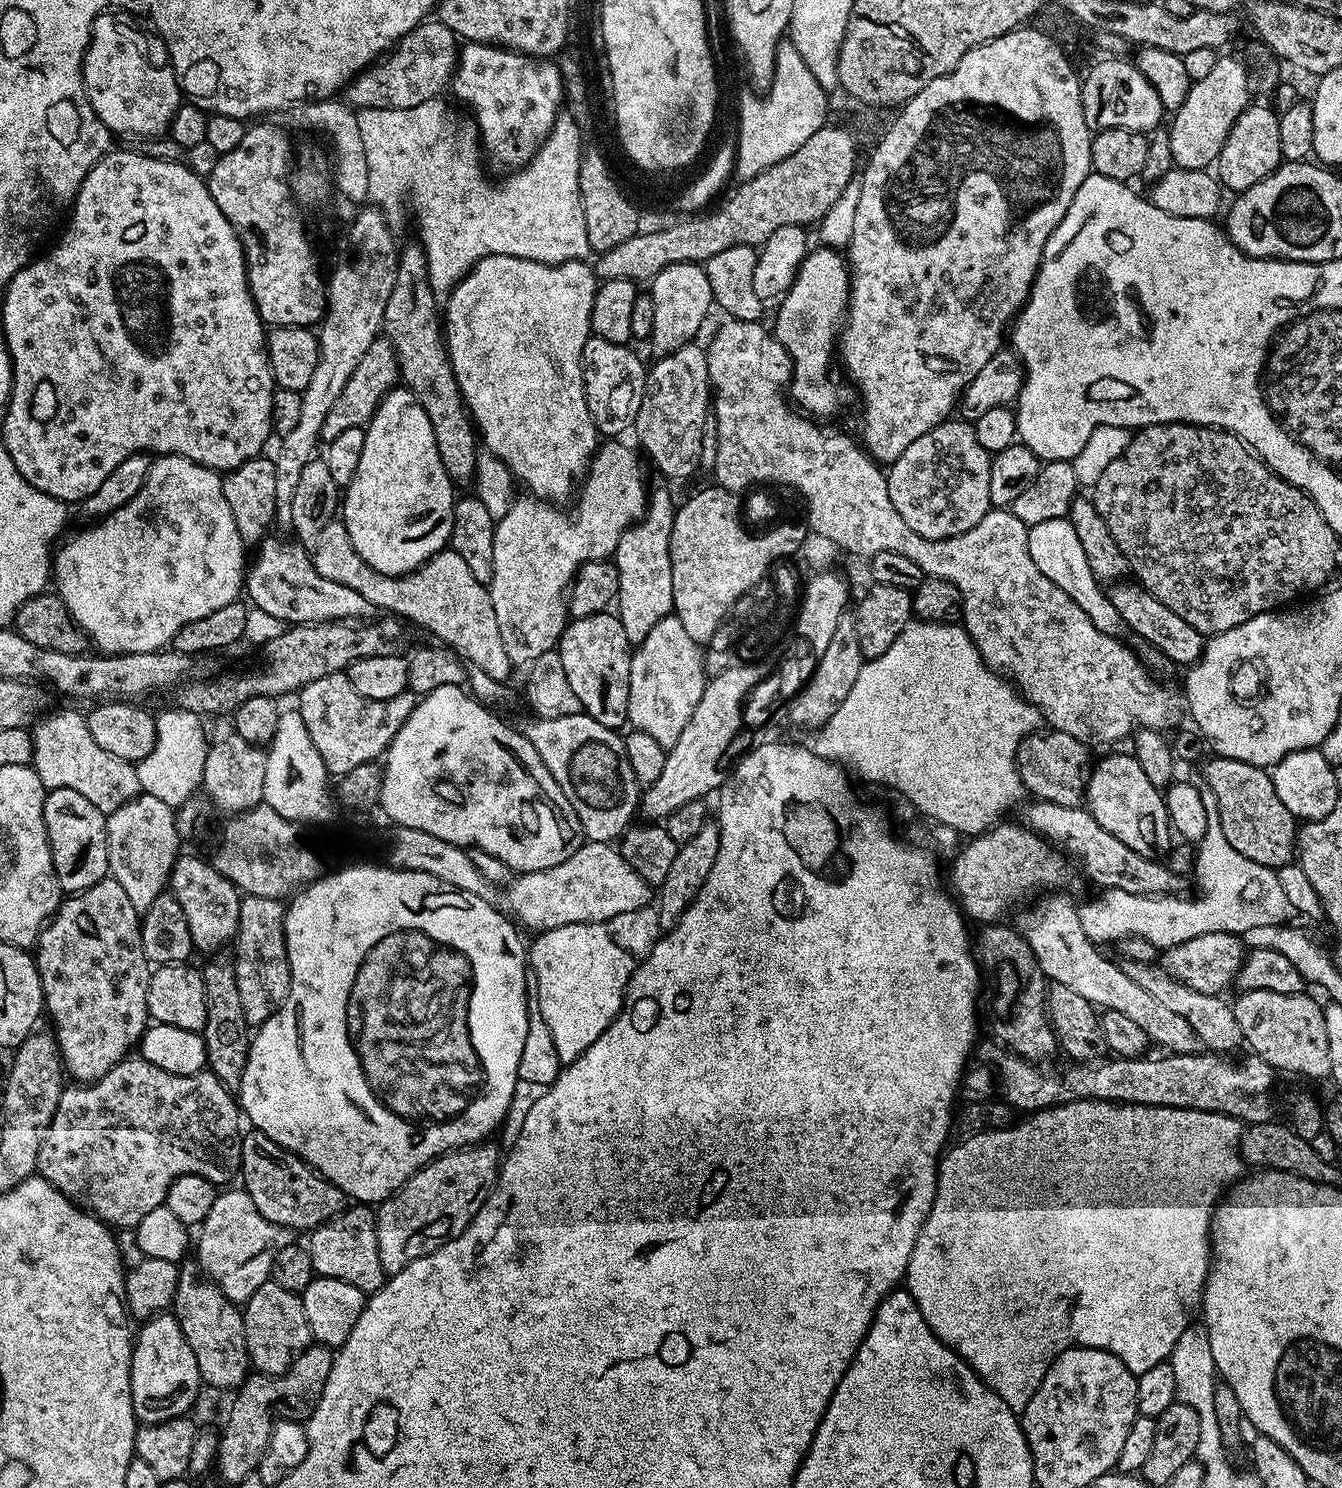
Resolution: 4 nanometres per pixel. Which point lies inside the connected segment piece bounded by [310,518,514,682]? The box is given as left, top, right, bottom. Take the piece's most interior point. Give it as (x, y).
(442, 596)

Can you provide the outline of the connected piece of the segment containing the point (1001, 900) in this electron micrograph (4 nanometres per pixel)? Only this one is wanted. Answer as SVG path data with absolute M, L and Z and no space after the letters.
M1020 822L1000 824L983 832L971 837L965 843L968 845L955 853L956 861L952 864L950 892L969 921L995 924L1005 919L1004 915L1011 910L1015 900L1024 899L1035 888L1045 884L1048 890L1059 889L1056 887L1064 880L1066 860L1043 836Z

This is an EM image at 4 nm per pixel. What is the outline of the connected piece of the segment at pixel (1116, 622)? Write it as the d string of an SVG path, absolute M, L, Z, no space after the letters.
M1068 518L1051 520L1039 526L1029 527L1028 545L1030 556L1034 558L1034 566L1054 582L1070 597L1100 630L1117 638L1125 635L1124 619L1114 610L1114 602L1110 602L1107 591L1102 587L1101 581L1097 580L1094 570L1090 570L1087 556L1082 550L1081 539Z

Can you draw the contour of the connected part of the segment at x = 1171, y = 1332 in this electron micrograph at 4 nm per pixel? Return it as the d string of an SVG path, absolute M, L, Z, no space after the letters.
M1076 1100L1072 1104L1057 1104L1055 1108L1041 1110L1035 1114L1029 1115L1019 1124L1013 1123L1005 1128L992 1128L976 1132L971 1136L963 1137L959 1142L953 1143L951 1147L943 1153L942 1159L938 1165L936 1174L936 1193L934 1194L934 1206L914 1242L914 1250L910 1254L908 1263L908 1274L906 1277L906 1291L916 1300L918 1310L922 1318L930 1326L930 1330L947 1348L957 1352L966 1363L976 1372L977 1376L992 1389L997 1392L1013 1410L1022 1410L1032 1400L1032 1396L1038 1390L1046 1370L1053 1362L1056 1356L1072 1349L1095 1350L1098 1352L1109 1352L1111 1356L1119 1360L1123 1367L1127 1368L1129 1373L1139 1374L1150 1370L1150 1366L1158 1366L1165 1363L1171 1357L1174 1350L1174 1342L1182 1338L1182 1330L1186 1330L1189 1324L1193 1323L1195 1314L1202 1304L1202 1293L1204 1283L1208 1277L1208 1265L1212 1258L1212 1246L1210 1243L1210 1229L1212 1227L1212 1213L1221 1199L1222 1193L1229 1186L1235 1185L1237 1181L1245 1175L1246 1165L1240 1159L1240 1137L1242 1135L1242 1125L1239 1120L1214 1114L1213 1112L1190 1112L1186 1108L1146 1108L1143 1106L1117 1106L1111 1102L1097 1102L1095 1100Z

